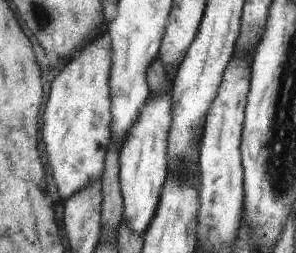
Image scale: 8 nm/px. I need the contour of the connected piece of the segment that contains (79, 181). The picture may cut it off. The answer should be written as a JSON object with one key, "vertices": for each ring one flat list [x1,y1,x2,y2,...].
{"vertices":[[87,44,81,52,69,59,63,72,53,80,51,94,43,112,43,140,47,146,47,156,51,162,53,180,57,182,63,198,69,198,95,179,100,180,105,170,106,152,112,140,112,96,110,79,112,74,112,52,95,44]]}

